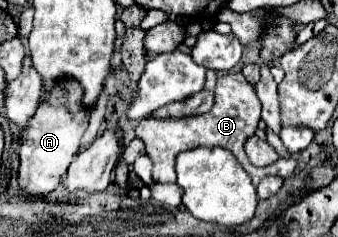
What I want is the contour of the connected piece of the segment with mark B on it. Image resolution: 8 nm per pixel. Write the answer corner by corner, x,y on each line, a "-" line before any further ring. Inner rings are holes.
231,71
227,75
221,75
217,79
217,87
215,87
215,103
213,109
209,113
203,115
189,115
189,117
181,117
181,119
155,119
155,117
145,117
135,133
137,137
143,139
145,147
147,147
147,155
153,161
153,179
157,183
175,183
177,175
175,175
175,159
181,151
193,149
193,147
223,147
229,149
237,161
243,165
243,169
255,179
263,179
265,175
279,175
285,179
292,175
297,166
294,158
279,158
275,163
267,167
253,167
243,151
243,143
247,137
255,135
257,131
257,121
261,119
261,103
259,97
255,93
255,87
251,83
247,83
247,79
243,79
241,71

